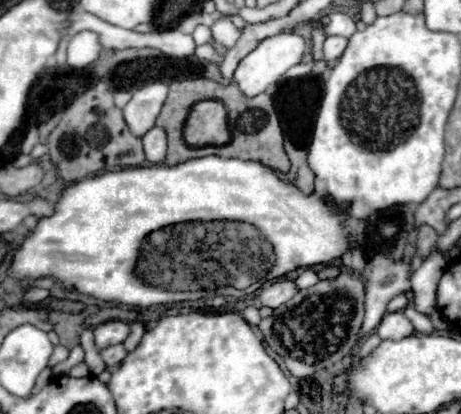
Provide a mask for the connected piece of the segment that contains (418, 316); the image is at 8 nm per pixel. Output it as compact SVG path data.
M405 307L405 309L403 309L403 313L409 317L409 321L415 325L415 329L417 329L417 331L421 331L421 333L425 333L425 335L435 333L435 329L433 329L431 321L429 321L423 313L419 313L417 309L413 309L413 307Z

